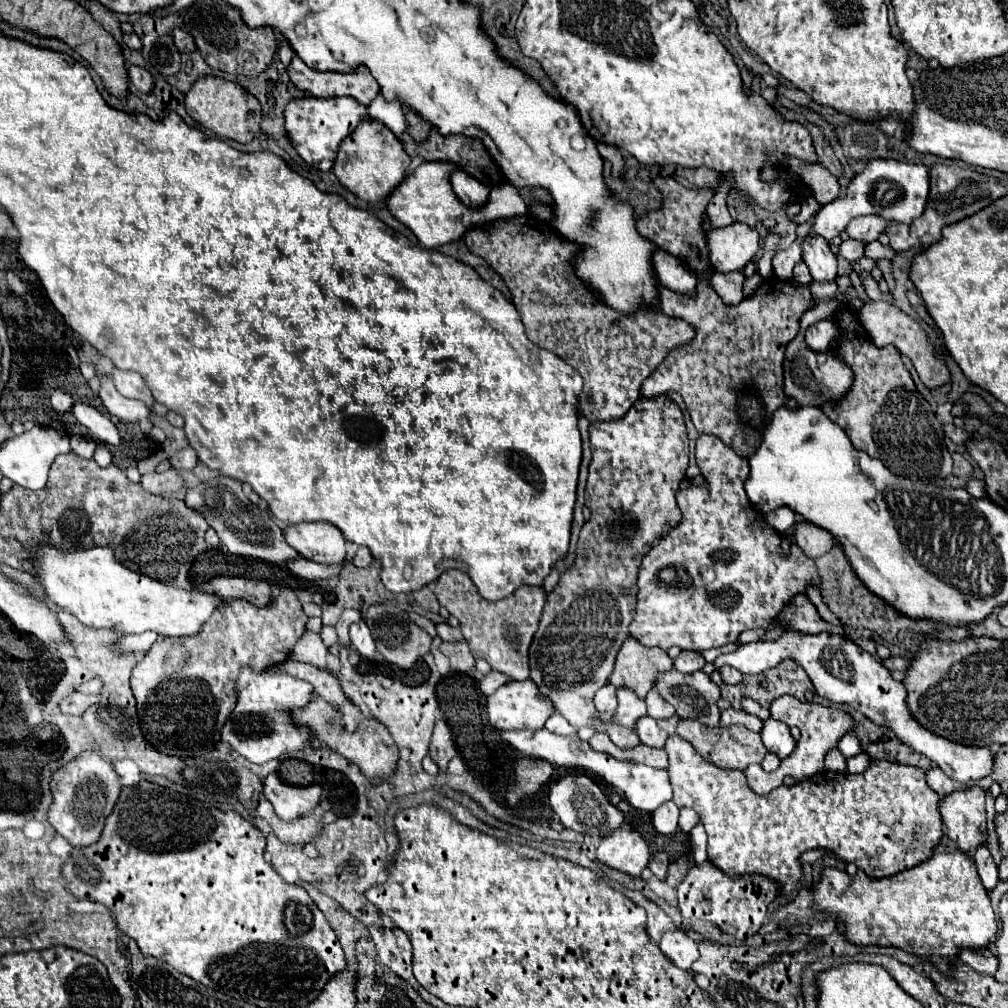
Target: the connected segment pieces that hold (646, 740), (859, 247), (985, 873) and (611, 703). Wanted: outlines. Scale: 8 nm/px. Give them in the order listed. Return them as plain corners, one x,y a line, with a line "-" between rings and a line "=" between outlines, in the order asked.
644,716
644,718
638,720
636,732
638,732
642,744
654,746
654,748
664,748
666,740
668,740
668,734
666,734
666,732
656,724
656,720
650,718
650,716
=
852,238
842,242
842,246
840,246
840,252
848,262
858,262
864,256
864,250
866,250
866,244
858,242
858,240
852,240
=
980,846
976,852
974,852
974,862
976,862
976,868
980,872
980,878
984,882
984,886
988,890
994,890
996,884
998,884
998,866
994,864
990,852
986,846
=
606,684
602,686
596,696
594,696
594,706
598,708
600,714
604,712
614,712
616,706
618,706
618,700
616,700
616,688
612,684

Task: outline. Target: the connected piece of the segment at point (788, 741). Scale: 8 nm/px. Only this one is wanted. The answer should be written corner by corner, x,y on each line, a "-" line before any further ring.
772,718
764,722
762,742
770,752
778,754
782,760
788,758
796,748
796,740
792,738
788,726
784,722
778,722
778,720
772,720

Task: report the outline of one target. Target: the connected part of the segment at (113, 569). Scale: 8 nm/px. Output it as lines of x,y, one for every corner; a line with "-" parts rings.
44,546
34,566
38,570
36,578
44,584
50,600
92,628
112,628
126,634
154,630
172,638
194,636
202,630
202,624
212,616
214,608
224,606
224,600
212,592
184,590
128,570
114,560
110,548
64,552
54,546

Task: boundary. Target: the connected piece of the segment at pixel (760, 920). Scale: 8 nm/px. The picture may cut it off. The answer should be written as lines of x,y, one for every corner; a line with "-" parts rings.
704,862
700,866
690,868
686,878
680,882
680,886
677,887
677,900
683,918
689,919
694,916
714,920
714,924
720,930
738,940
744,940
756,934
760,926
766,922
768,904
778,896
778,892
780,892
778,882
770,880
768,876
750,874
730,878
712,862

